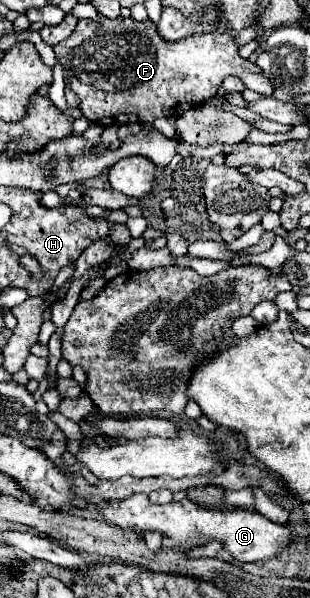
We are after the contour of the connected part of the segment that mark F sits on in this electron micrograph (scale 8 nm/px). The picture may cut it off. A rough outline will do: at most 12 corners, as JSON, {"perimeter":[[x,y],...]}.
{"perimeter":[[80,19],[54,47],[102,127],[178,119],[228,75],[272,95],[230,33],[162,41]]}

